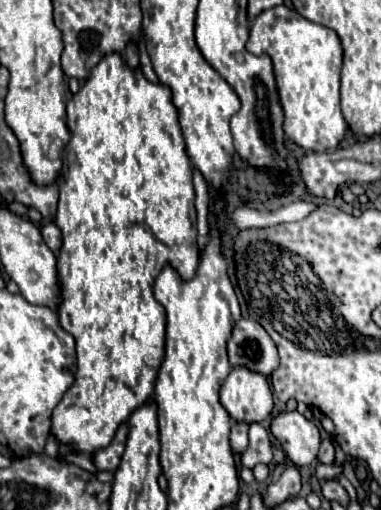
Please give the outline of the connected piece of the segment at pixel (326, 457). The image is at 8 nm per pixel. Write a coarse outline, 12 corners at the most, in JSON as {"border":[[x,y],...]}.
{"border":[[325,438],[319,448],[319,462],[333,464],[335,448],[331,438]]}

